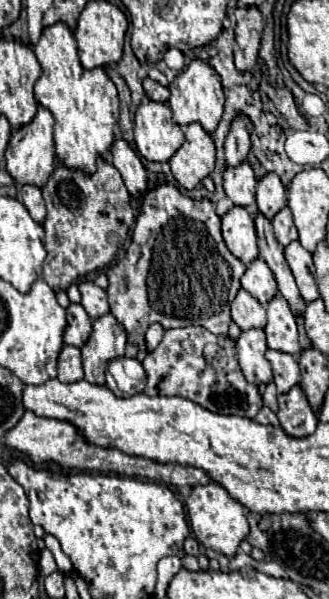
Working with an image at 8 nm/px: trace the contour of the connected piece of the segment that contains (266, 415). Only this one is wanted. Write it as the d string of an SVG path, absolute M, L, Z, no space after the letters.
M262 407L260 409L260 413L254 417L258 423L262 423L262 425L278 425L278 417L276 417L276 413L274 411L270 411L270 407Z

